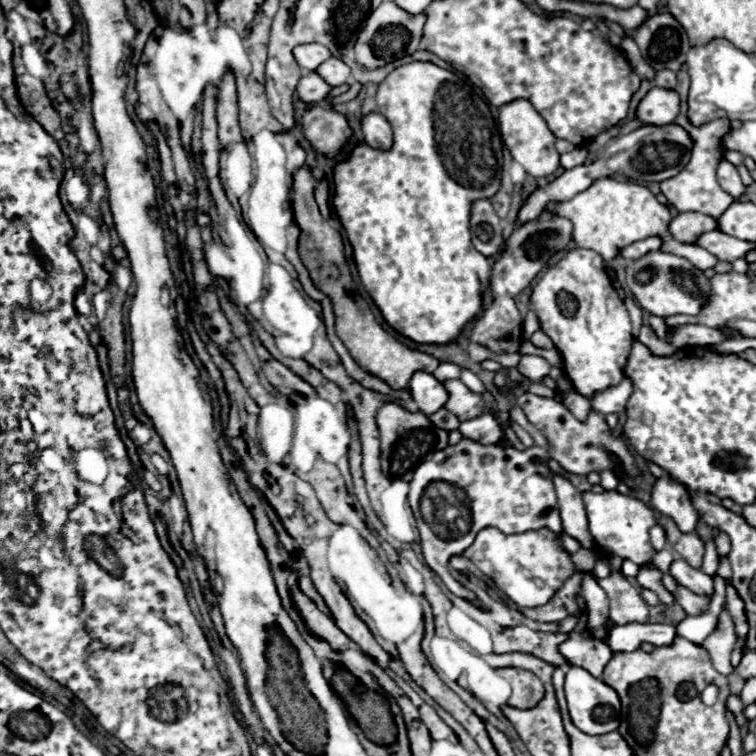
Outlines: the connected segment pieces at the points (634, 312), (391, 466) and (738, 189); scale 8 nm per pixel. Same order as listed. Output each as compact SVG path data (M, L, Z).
M627 296L625 300L625 306L627 306L627 312L631 316L631 324L633 324L633 336L637 338L639 336L639 328L641 328L641 308L633 302L631 296Z
M387 402L377 412L377 426L381 432L381 470L391 480L409 482L415 468L439 450L439 428L435 428L423 412L409 412L395 402Z
M721 158L719 166L717 166L717 180L719 180L721 188L725 192L729 192L733 198L739 198L745 192L745 184L741 182L737 168L731 162L727 162L725 158Z

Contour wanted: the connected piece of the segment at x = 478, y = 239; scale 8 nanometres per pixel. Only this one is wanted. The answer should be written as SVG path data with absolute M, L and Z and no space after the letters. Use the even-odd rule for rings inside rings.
M475 200L471 206L471 234L473 246L483 256L493 256L501 250L503 234L501 234L501 218L491 208L489 200Z

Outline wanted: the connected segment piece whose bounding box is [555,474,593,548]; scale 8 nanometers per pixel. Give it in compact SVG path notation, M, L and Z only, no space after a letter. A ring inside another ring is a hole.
M555 474L555 492L563 520L563 532L577 538L583 548L593 548L593 536L589 534L581 492L567 478L559 474Z

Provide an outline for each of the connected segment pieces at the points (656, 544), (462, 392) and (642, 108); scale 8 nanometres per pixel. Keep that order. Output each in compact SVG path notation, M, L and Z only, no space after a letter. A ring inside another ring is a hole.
M655 524L655 526L649 530L649 534L651 534L651 544L653 544L653 548L655 548L655 550L661 550L661 548L665 546L665 530L663 530L659 524Z
M449 380L445 382L445 388L449 392L449 400L445 404L447 410L459 416L459 420L471 420L479 414L483 414L483 400L479 394L471 392L461 380Z
M653 86L647 92L647 96L641 100L641 104L637 108L637 116L645 124L663 126L663 124L669 124L677 118L679 102L681 102L681 98L675 90Z

